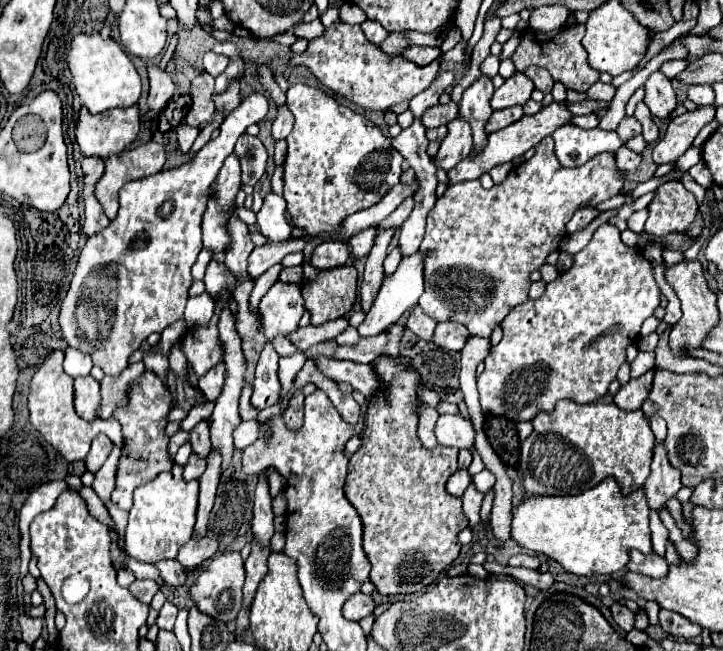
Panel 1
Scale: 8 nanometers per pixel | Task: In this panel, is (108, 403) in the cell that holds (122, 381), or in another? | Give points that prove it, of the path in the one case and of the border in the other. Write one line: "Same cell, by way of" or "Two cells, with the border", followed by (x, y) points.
Same cell, by way of (114, 392)

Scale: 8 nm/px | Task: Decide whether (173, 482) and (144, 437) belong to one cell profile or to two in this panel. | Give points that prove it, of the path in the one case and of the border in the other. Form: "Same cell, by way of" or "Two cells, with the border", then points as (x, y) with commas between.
Two cells, with the border (129, 511), (132, 508), (135, 489), (155, 480), (162, 472), (169, 472), (175, 463)

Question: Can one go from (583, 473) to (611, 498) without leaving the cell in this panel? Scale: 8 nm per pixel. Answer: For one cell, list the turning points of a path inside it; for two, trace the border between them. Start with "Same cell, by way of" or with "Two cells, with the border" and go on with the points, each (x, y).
Two cells, with the border (524, 496), (576, 495), (586, 490), (591, 490), (608, 477), (616, 479), (623, 495), (631, 494), (642, 487)

